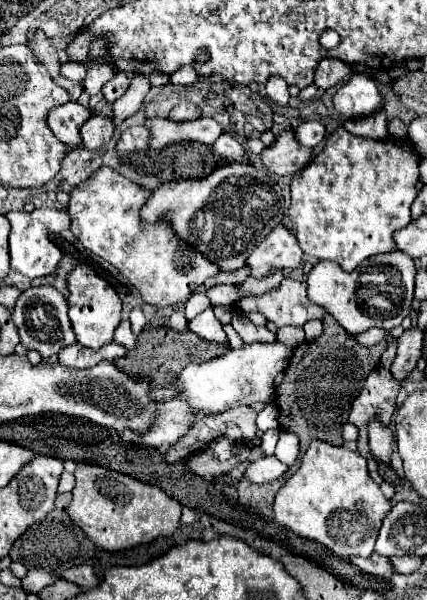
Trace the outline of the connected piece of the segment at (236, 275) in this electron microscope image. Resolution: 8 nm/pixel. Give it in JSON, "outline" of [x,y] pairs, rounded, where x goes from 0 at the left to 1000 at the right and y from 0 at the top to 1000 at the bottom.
{"outline":[[[567,445],[567,448],[548,452],[548,455],[525,455],[525,452],[515,452],[506,462],[487,465],[478,475],[482,475],[482,478],[515,475],[515,472],[539,472],[539,475],[553,475],[553,472],[567,472],[567,468],[571,468],[581,458],[585,458],[585,452],[581,452],[576,445]]]}

